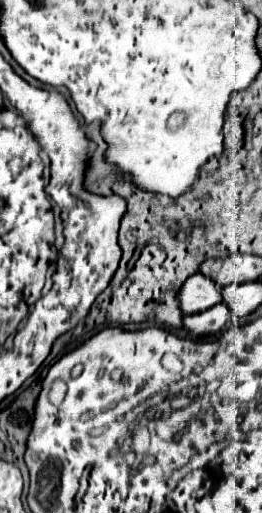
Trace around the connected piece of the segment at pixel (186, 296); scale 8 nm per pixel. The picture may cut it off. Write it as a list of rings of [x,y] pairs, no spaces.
[[[193,274],[181,286],[177,300],[179,300],[181,312],[185,312],[185,316],[195,314],[195,312],[203,312],[203,310],[221,302],[221,288],[217,288],[215,282],[209,280],[207,276]]]

